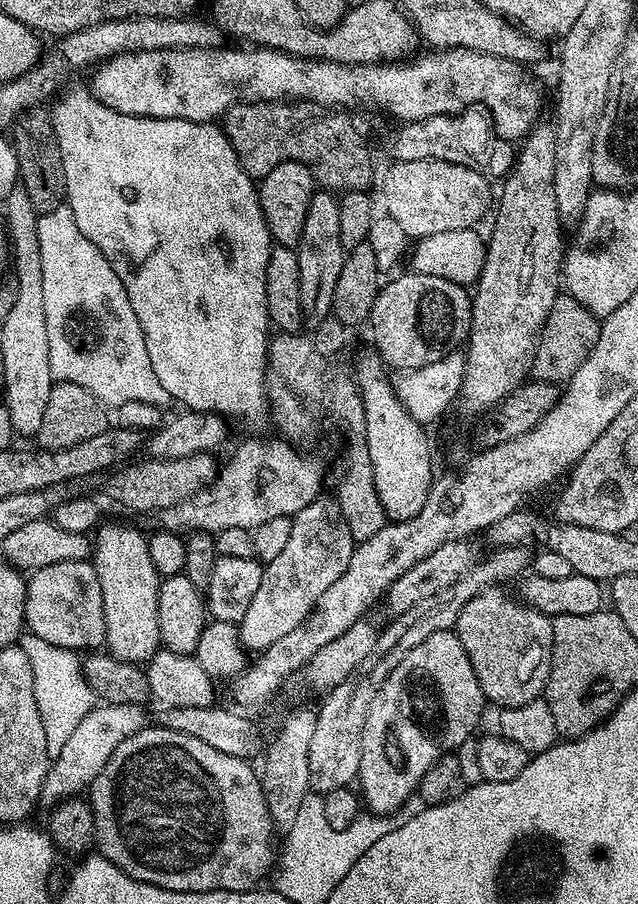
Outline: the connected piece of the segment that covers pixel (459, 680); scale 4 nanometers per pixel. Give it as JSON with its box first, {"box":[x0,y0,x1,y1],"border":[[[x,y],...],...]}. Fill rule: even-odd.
{"box":[358,631,486,814],"border":[[[442,631],[430,634],[421,645],[414,646],[391,672],[384,676],[382,683],[375,689],[376,697],[370,706],[370,710],[366,714],[366,722],[362,730],[362,758],[360,759],[360,774],[358,777],[359,795],[362,797],[363,803],[366,805],[367,811],[372,814],[391,814],[396,811],[400,805],[406,801],[413,799],[414,793],[419,789],[422,780],[422,774],[426,774],[426,770],[434,764],[442,753],[448,754],[467,738],[472,732],[472,727],[480,720],[480,715],[486,709],[486,701],[484,692],[480,689],[478,678],[474,674],[474,670],[470,666],[470,658],[466,654],[466,650],[462,650],[462,642],[457,638],[455,631]]]}

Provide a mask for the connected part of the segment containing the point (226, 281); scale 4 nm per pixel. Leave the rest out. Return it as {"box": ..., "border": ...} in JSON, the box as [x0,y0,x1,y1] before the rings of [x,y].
{"box":[51,86,274,424],"border":[[[82,86],[73,92],[67,92],[55,101],[56,108],[51,109],[58,150],[62,150],[62,170],[66,174],[66,203],[74,214],[74,222],[78,222],[78,230],[82,230],[82,234],[86,234],[86,238],[90,238],[90,242],[94,242],[94,246],[102,250],[104,257],[114,266],[114,274],[122,278],[122,286],[126,286],[130,306],[134,306],[134,314],[138,314],[138,322],[146,338],[146,354],[150,354],[150,366],[158,382],[162,382],[173,401],[177,405],[180,403],[185,409],[214,412],[225,418],[241,416],[248,424],[264,424],[266,417],[260,413],[260,408],[270,408],[266,395],[270,339],[270,321],[266,306],[266,262],[270,262],[274,241],[262,214],[258,188],[253,177],[249,176],[238,162],[234,148],[230,146],[228,136],[219,123],[127,116],[96,100],[87,87]]]}

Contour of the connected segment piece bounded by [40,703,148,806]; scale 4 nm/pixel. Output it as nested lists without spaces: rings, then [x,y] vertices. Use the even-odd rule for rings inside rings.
[[[139,703],[98,704],[87,712],[86,717],[78,722],[78,727],[70,734],[69,740],[62,746],[59,754],[53,757],[48,767],[44,785],[40,791],[40,800],[51,806],[61,800],[67,800],[87,789],[94,778],[106,766],[114,750],[128,737],[147,727],[146,712]]]

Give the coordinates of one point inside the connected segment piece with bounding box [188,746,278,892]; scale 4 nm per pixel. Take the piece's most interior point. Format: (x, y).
(243, 854)

